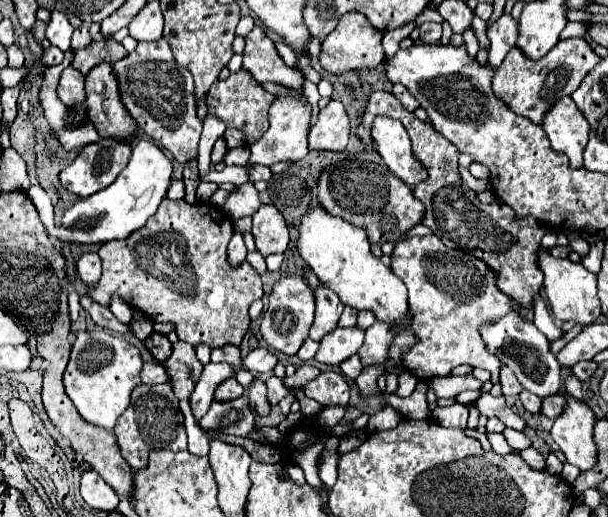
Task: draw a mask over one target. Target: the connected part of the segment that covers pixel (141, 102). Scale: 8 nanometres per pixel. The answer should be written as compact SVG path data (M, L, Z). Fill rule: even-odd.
M164 38L156 42L140 42L138 48L126 58L114 64L120 96L138 122L140 130L166 148L176 162L186 164L198 158L198 140L200 140L200 118L196 116L196 98L194 98L194 80L186 68L178 66L172 48Z

